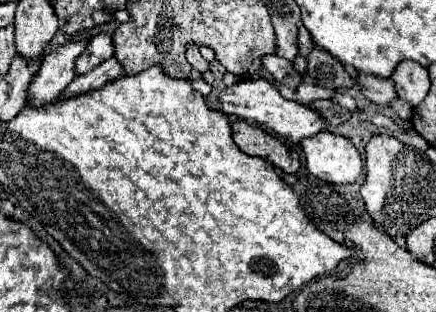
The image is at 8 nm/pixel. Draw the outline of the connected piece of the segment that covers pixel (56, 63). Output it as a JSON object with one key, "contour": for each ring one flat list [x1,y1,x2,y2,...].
{"contour":[[71,40,53,48,49,56,45,54,41,70,35,76,35,82,31,82,31,90,27,92,27,102,33,100,35,104,47,104,57,100,75,78,75,60,85,52,87,44,87,40]]}

